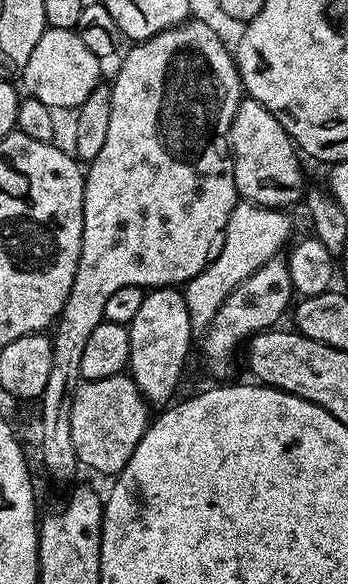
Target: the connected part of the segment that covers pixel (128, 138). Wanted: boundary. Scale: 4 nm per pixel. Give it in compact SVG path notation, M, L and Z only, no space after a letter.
M187 20L178 26L165 30L144 42L131 45L131 50L125 51L126 59L118 70L118 75L112 81L110 91L110 103L112 104L112 117L108 120L108 137L104 140L104 148L96 160L88 164L84 177L84 224L82 225L82 247L80 248L80 260L76 268L76 276L72 280L72 288L68 300L64 304L62 313L56 319L56 325L52 330L52 369L48 376L48 385L44 387L40 399L42 415L38 418L38 442L42 445L42 466L58 482L70 482L80 471L80 463L77 458L76 448L72 442L72 404L82 373L80 372L80 360L84 356L84 347L88 345L88 336L96 327L104 321L104 304L108 304L108 296L119 288L140 286L143 288L178 288L195 278L210 261L219 245L222 232L225 230L228 220L232 216L235 206L240 201L240 195L234 179L234 156L230 152L230 125L236 116L238 106L243 100L242 77L238 75L238 63L235 55L226 51L222 38L206 22L194 22Z

